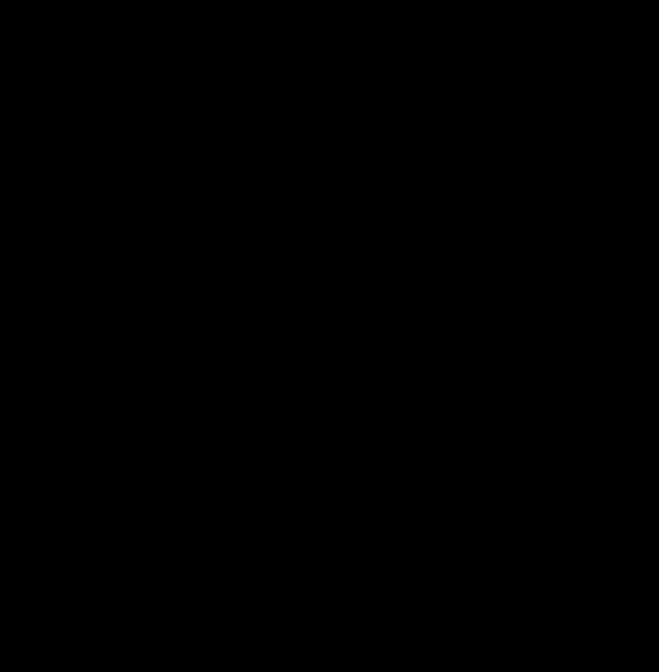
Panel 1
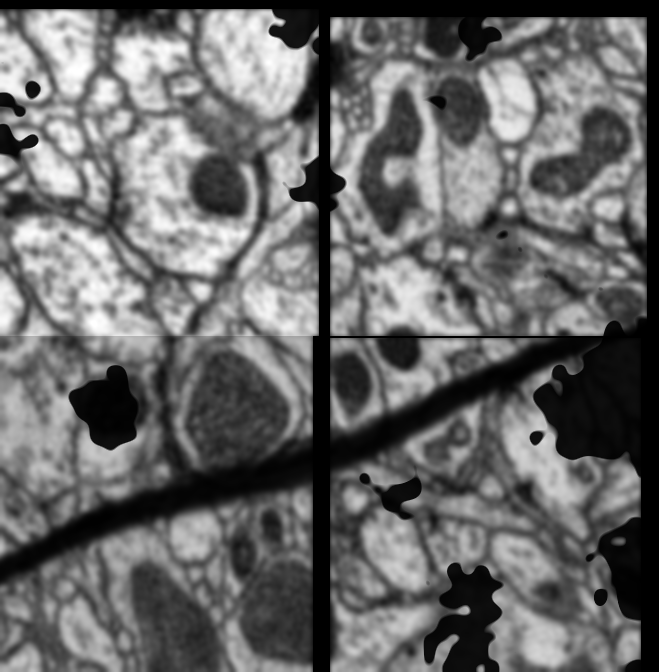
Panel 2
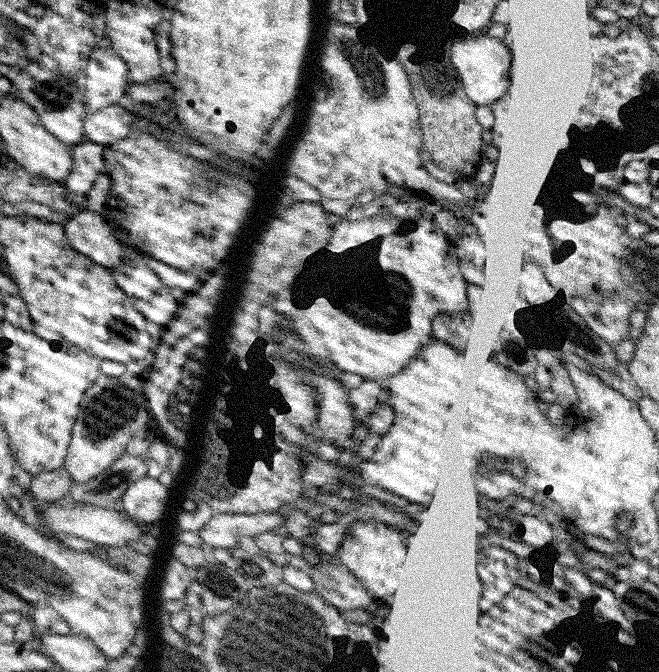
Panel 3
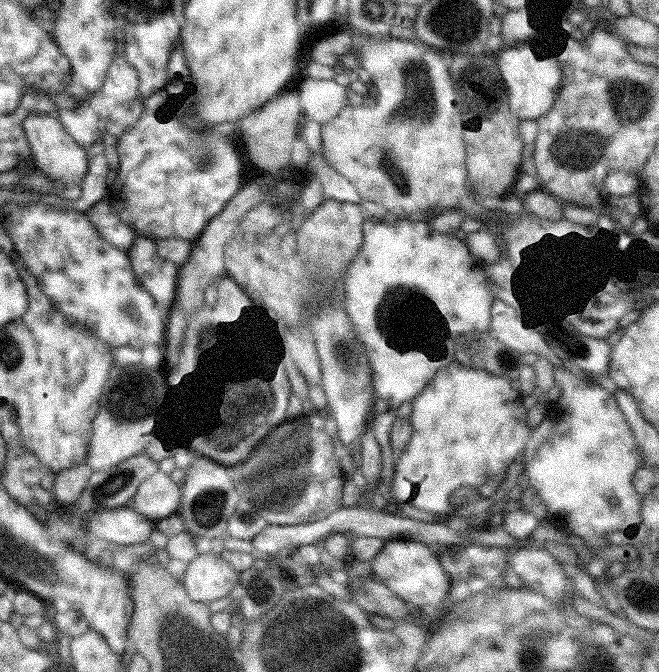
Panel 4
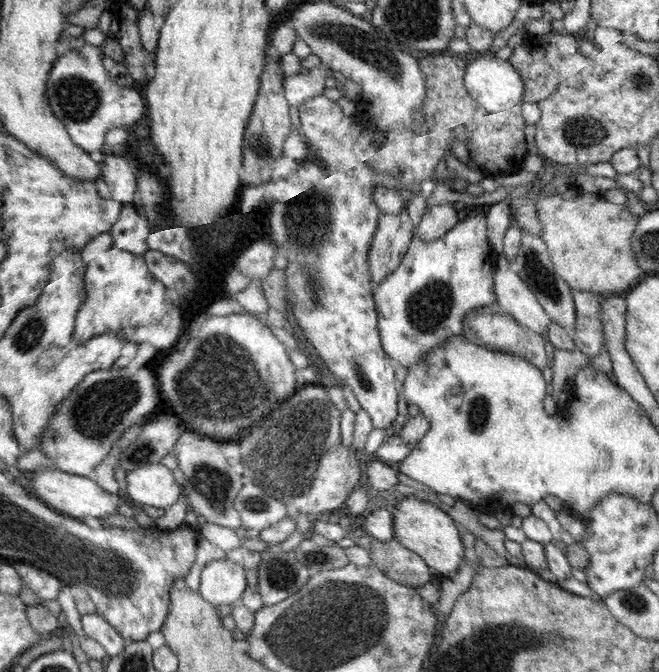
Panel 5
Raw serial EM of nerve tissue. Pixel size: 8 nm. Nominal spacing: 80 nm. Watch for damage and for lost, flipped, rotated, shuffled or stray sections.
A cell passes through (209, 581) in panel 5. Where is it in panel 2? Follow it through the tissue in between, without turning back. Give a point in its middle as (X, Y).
(191, 530)

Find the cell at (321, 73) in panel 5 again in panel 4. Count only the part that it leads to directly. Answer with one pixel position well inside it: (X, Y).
(323, 98)

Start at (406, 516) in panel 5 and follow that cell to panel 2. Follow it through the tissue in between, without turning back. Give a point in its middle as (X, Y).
(389, 537)

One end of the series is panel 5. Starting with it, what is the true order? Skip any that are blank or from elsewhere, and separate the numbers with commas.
5, 3, 4, 2

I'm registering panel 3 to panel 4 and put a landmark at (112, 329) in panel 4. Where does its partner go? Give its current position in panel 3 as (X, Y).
(100, 344)

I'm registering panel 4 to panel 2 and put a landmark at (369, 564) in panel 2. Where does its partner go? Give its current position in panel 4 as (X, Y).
(392, 592)

